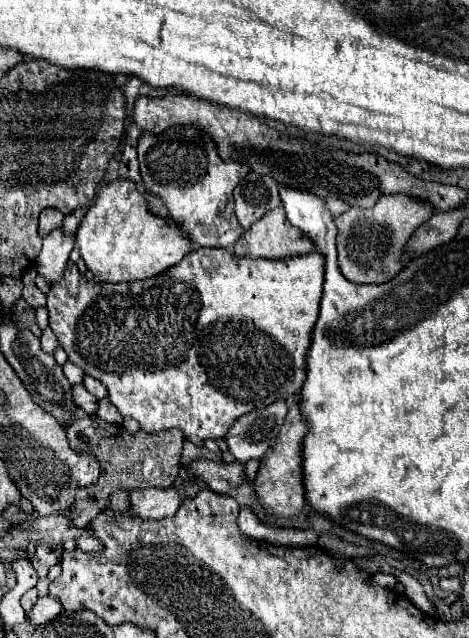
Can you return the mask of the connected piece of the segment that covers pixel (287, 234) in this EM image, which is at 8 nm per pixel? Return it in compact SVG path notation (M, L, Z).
M281 207L265 213L259 221L255 221L235 243L237 257L265 257L265 259L283 259L289 255L299 253L299 245L295 241L309 241L303 239L305 235L289 225L285 211Z

